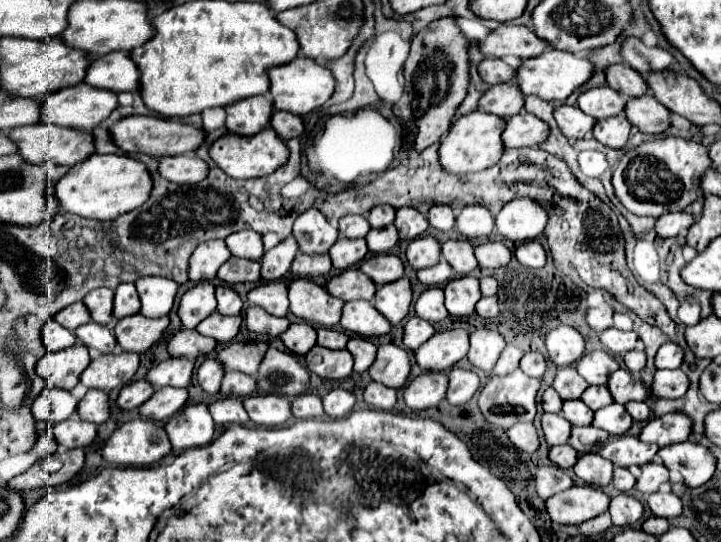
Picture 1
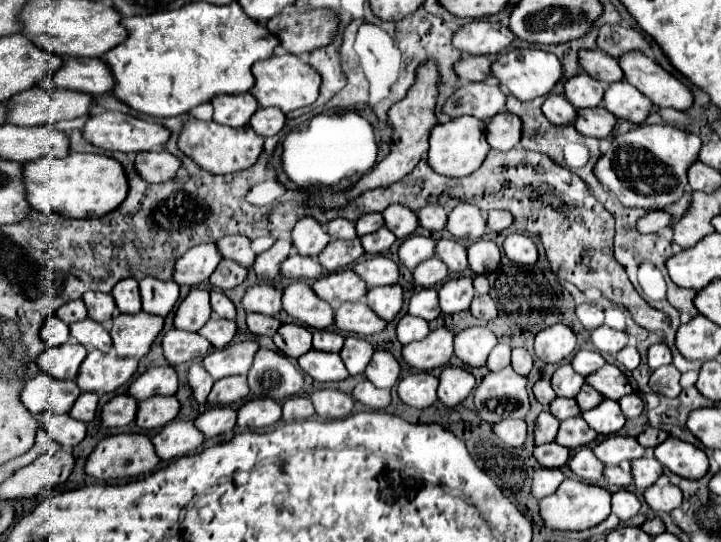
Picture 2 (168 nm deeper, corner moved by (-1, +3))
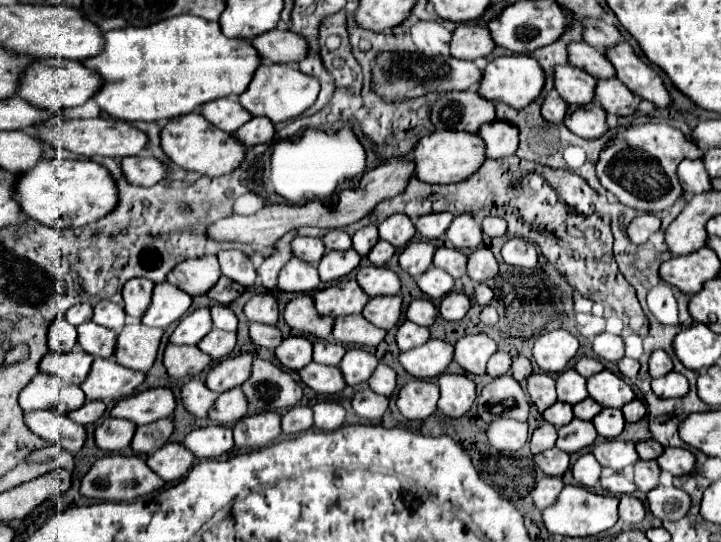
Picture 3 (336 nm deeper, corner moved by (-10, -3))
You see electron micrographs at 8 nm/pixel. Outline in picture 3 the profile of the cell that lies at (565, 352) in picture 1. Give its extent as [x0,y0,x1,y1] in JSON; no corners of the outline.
[534,330,580,374]

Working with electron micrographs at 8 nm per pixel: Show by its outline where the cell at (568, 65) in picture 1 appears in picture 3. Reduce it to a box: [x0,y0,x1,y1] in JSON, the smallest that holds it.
[478,54,546,108]

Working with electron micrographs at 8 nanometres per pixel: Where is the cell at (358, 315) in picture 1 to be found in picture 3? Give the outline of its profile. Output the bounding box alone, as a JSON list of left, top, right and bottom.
[332,314,386,346]

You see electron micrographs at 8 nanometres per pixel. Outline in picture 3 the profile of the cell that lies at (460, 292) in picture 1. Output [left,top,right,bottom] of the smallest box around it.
[440,292,472,322]

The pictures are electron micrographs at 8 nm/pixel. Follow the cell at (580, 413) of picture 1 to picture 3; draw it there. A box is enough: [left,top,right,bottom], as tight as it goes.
[542,402,574,428]

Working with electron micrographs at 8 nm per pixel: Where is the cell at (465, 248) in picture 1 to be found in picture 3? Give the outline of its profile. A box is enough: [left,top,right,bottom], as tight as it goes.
[434,248,466,278]

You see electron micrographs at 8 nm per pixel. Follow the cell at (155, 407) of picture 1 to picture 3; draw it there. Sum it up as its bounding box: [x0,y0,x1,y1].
[130,416,174,456]

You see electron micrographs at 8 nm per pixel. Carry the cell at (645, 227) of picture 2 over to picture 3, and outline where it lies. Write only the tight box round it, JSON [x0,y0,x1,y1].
[626,214,660,244]

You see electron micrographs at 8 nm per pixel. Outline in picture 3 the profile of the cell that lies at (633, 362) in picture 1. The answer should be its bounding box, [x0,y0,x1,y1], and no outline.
[618,358,640,380]

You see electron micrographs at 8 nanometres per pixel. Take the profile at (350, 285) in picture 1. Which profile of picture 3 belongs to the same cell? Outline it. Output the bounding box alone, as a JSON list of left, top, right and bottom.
[314,278,370,316]

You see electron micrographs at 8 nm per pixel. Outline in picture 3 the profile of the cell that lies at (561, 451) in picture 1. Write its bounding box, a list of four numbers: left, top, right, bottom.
[534,448,570,476]

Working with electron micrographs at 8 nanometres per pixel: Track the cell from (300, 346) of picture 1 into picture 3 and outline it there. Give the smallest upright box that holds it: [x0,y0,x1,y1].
[274,336,312,370]

